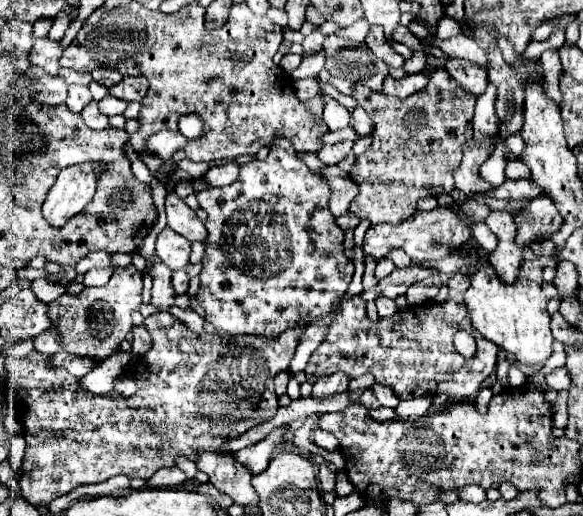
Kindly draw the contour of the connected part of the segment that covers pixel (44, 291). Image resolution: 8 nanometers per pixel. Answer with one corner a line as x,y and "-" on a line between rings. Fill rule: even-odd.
39,278
39,280
35,280
31,286
33,286
31,290
35,292
37,300
43,302
43,304
47,304
47,302
51,302
51,300
55,300
55,298
59,298
59,296
65,294
65,290
63,290
61,284
47,282
47,278

